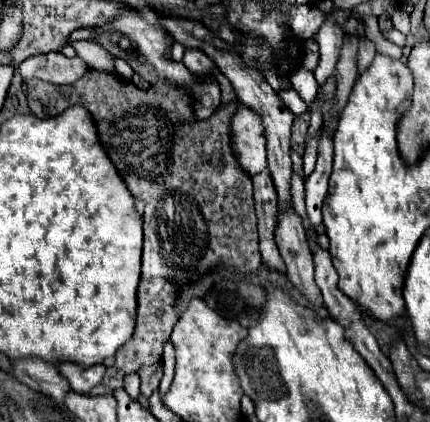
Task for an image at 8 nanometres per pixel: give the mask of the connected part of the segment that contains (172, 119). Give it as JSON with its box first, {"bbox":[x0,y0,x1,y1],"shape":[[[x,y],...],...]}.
{"bbox":[27,70,261,396],"shape":[[[87,70],[83,78],[67,86],[29,80],[27,100],[31,112],[37,118],[57,116],[63,110],[71,108],[73,104],[85,106],[93,114],[101,142],[111,162],[119,170],[121,178],[125,180],[127,188],[135,198],[145,200],[145,212],[143,212],[145,244],[143,244],[143,270],[137,292],[137,302],[139,302],[137,326],[131,340],[117,350],[115,354],[117,362],[111,368],[107,368],[103,382],[95,386],[91,392],[87,392],[89,396],[103,396],[109,394],[111,390],[123,388],[123,378],[127,374],[139,372],[139,368],[151,366],[161,360],[163,344],[169,340],[169,334],[175,322],[179,320],[175,304],[183,288],[197,282],[203,274],[215,268],[229,268],[229,270],[239,270],[243,274],[251,274],[261,266],[261,256],[257,248],[257,218],[253,208],[251,176],[245,174],[243,168],[239,166],[231,142],[231,118],[237,110],[237,104],[215,110],[207,120],[193,120],[193,100],[183,88],[173,86],[171,82],[165,80],[149,90],[139,90],[133,84],[123,84],[109,72],[97,72],[97,70]]]}

